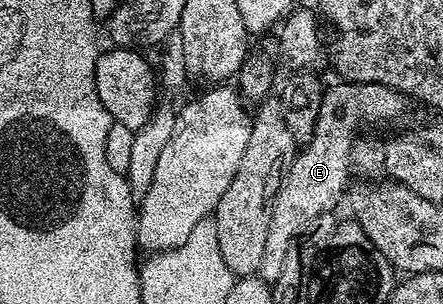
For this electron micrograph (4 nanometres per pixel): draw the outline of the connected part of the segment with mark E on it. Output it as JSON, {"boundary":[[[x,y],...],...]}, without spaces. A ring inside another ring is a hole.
{"boundary":[[[336,82],[336,87],[328,86],[323,92],[320,113],[317,116],[316,127],[313,129],[309,142],[302,144],[301,150],[287,166],[287,172],[283,174],[281,185],[271,202],[271,216],[269,217],[269,234],[265,236],[265,250],[261,256],[261,265],[257,272],[258,278],[264,279],[268,285],[274,285],[277,277],[281,277],[281,269],[285,266],[285,253],[289,253],[289,245],[300,234],[306,232],[311,224],[322,220],[326,211],[331,211],[339,202],[344,202],[345,192],[348,190],[347,170],[353,167],[351,151],[357,142],[358,133],[362,127],[370,123],[395,123],[407,111],[408,96],[391,87],[380,83],[348,83]]]}

